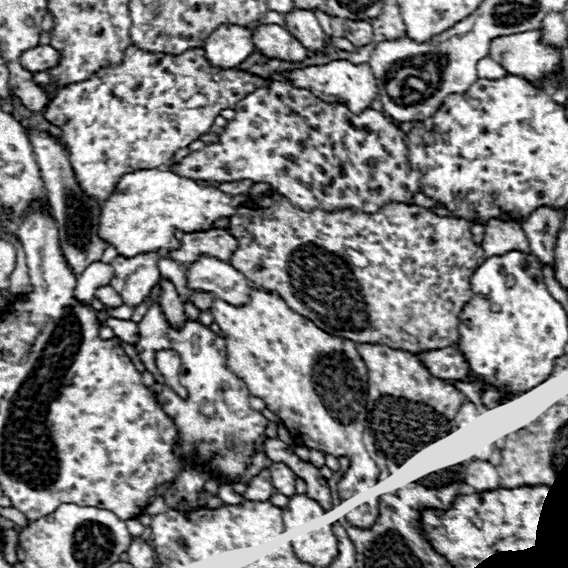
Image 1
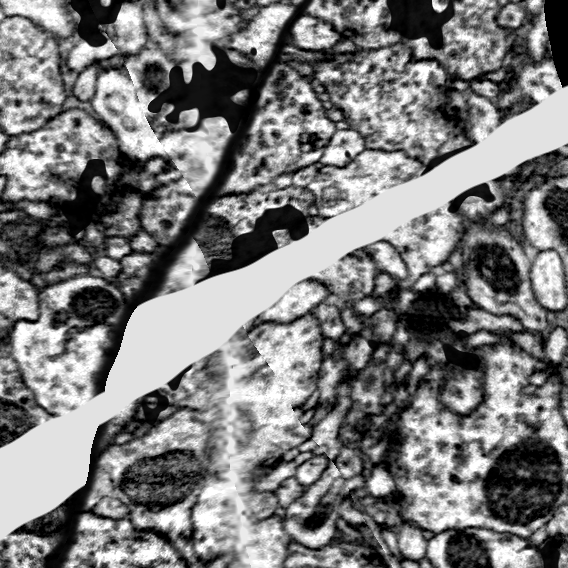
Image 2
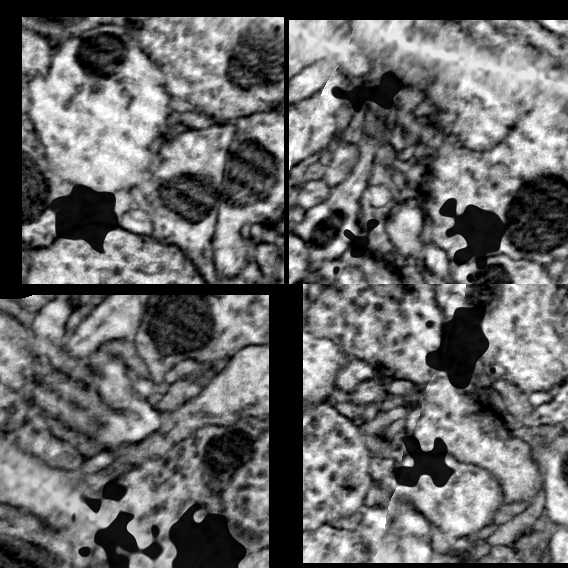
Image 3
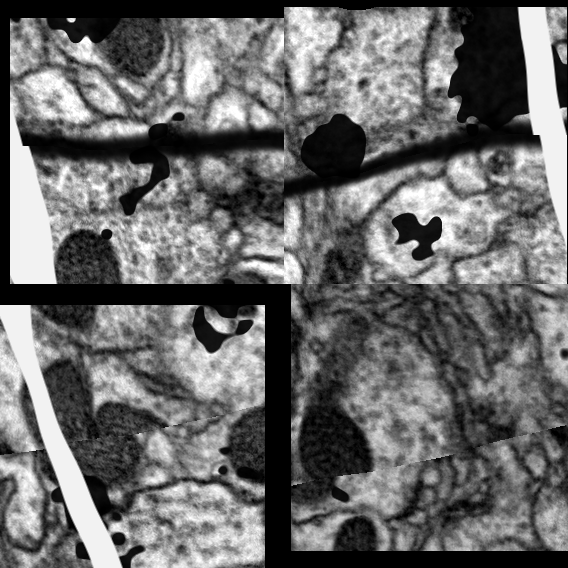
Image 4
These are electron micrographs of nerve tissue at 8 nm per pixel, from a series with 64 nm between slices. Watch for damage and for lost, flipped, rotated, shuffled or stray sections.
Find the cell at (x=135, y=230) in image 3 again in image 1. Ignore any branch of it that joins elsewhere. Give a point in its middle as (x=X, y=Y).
(x=481, y=476)

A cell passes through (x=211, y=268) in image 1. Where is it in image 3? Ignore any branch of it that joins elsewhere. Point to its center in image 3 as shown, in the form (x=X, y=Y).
(x=311, y=80)

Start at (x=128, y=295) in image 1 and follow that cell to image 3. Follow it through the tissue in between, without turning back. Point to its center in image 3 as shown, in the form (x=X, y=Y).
(x=409, y=521)

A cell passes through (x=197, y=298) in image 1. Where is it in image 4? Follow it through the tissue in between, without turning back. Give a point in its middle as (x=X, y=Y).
(x=515, y=295)

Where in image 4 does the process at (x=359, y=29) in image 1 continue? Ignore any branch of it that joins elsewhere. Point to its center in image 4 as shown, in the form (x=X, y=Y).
(x=137, y=93)

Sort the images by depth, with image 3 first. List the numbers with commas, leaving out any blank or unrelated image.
3, 2, 4, 1

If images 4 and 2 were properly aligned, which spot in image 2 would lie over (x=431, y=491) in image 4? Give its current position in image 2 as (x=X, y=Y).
(x=381, y=498)

